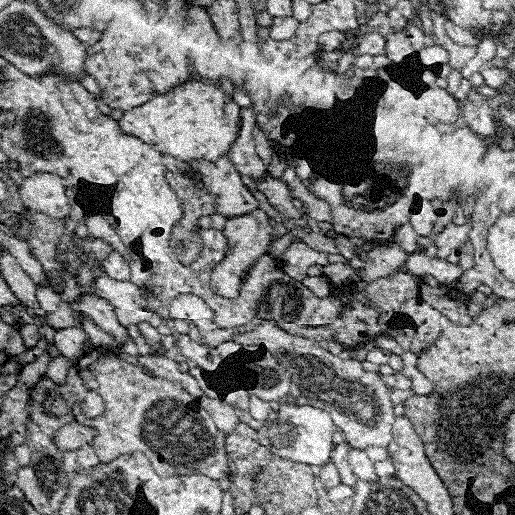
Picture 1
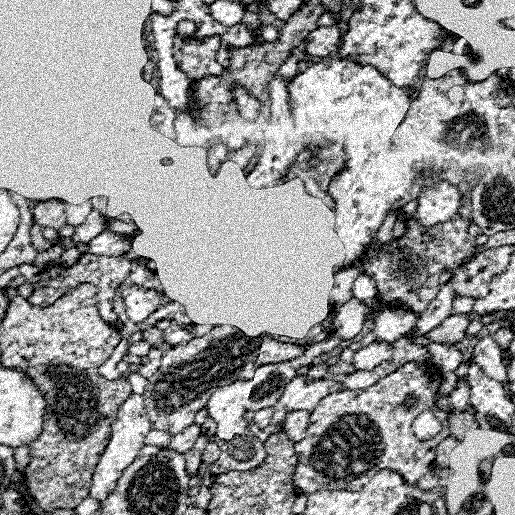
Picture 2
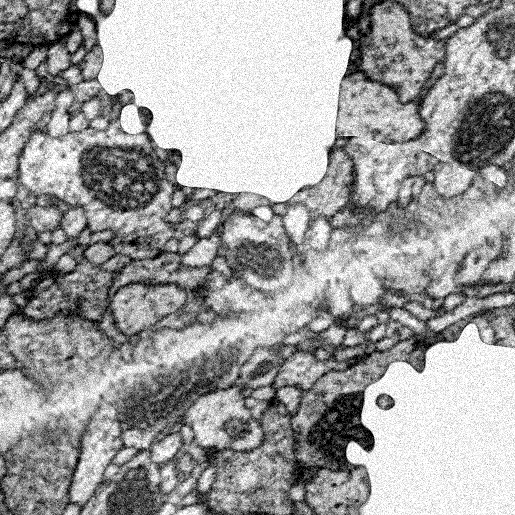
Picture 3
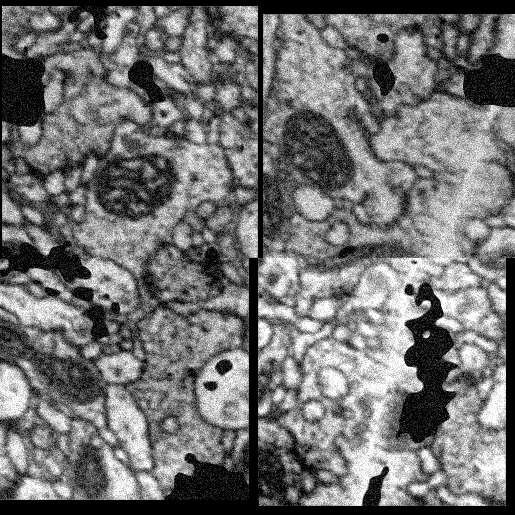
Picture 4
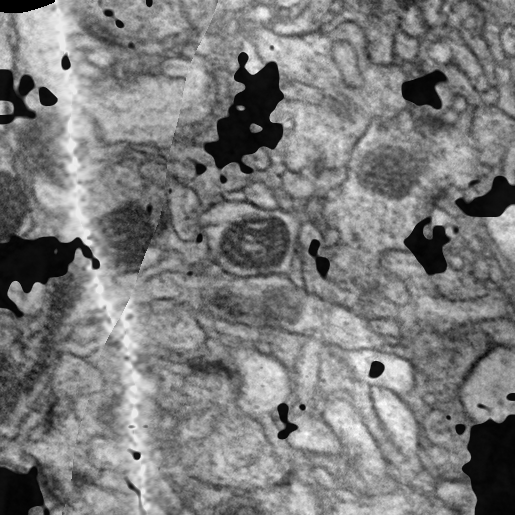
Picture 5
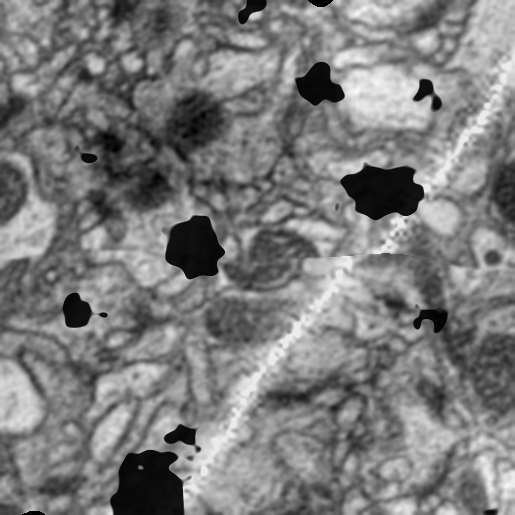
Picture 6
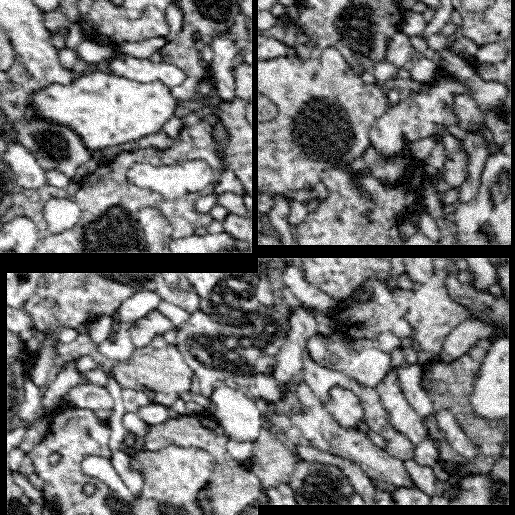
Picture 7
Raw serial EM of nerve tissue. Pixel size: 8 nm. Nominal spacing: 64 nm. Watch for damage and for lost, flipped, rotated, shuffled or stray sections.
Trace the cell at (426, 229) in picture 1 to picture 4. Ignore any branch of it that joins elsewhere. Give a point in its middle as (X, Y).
(181, 239)

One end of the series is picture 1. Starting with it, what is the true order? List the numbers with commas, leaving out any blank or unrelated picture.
1, 2, 3, 4, 5, 6, 7

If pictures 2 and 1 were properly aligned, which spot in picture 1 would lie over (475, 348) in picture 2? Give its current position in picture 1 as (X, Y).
(45, 333)

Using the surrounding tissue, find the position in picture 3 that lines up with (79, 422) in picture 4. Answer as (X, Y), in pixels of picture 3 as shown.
(145, 446)

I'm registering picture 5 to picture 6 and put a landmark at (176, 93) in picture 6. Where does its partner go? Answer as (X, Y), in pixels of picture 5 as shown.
(362, 79)

